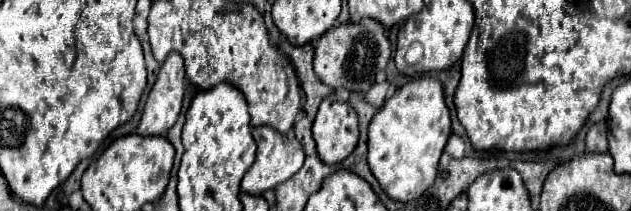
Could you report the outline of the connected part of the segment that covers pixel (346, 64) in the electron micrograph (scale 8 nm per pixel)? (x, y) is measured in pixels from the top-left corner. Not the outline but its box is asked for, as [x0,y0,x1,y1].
[313,18,391,92]

